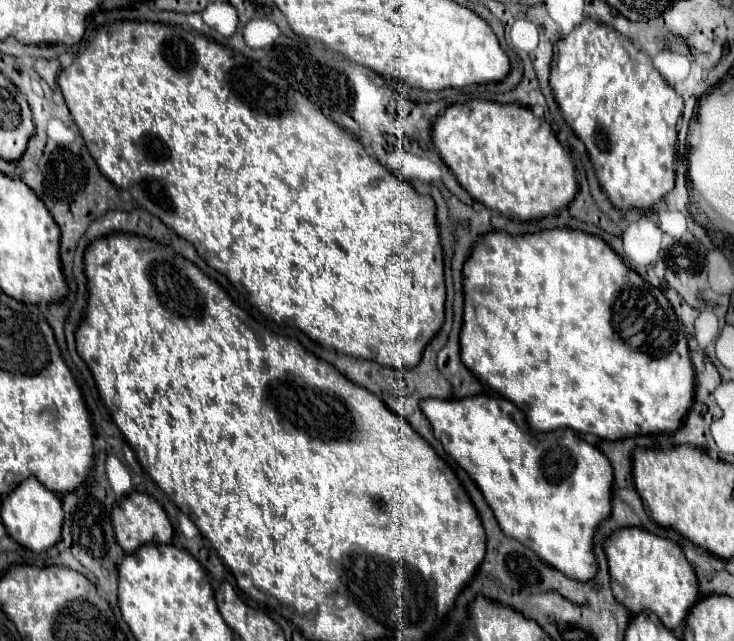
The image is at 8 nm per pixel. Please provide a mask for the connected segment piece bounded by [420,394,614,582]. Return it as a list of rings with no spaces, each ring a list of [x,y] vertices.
[[[478,394],[472,398],[426,398],[420,408],[428,416],[434,436],[442,442],[444,450],[474,478],[482,490],[488,506],[492,508],[500,528],[510,538],[516,538],[532,552],[536,552],[552,568],[568,578],[588,582],[598,572],[594,554],[594,532],[598,524],[612,514],[612,466],[610,460],[586,440],[580,440],[574,430],[558,428],[550,432],[530,430],[526,416],[520,408],[512,406],[502,396]]]

